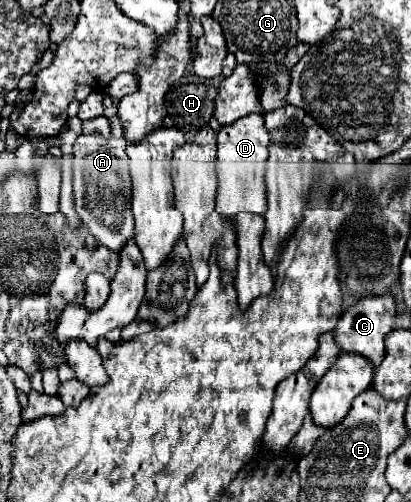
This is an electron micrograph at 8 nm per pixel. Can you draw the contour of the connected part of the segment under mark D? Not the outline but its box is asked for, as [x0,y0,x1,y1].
[216,113,270,219]

